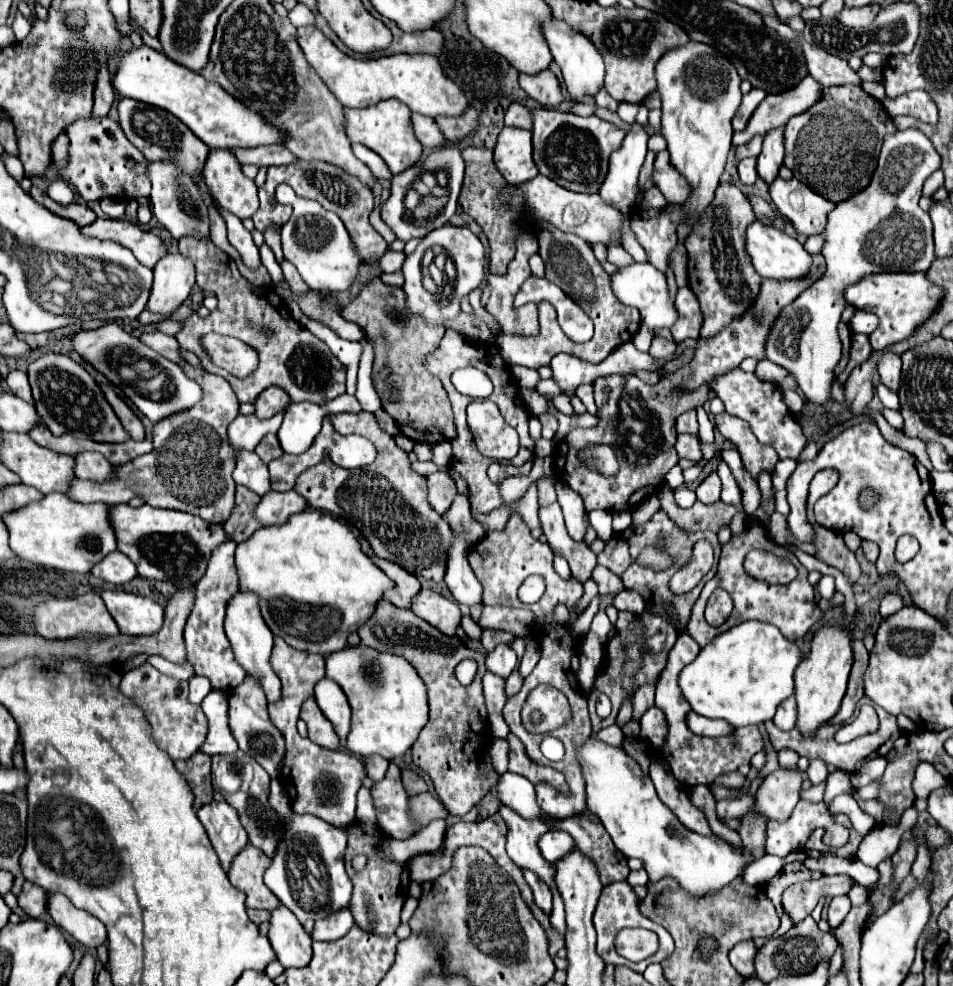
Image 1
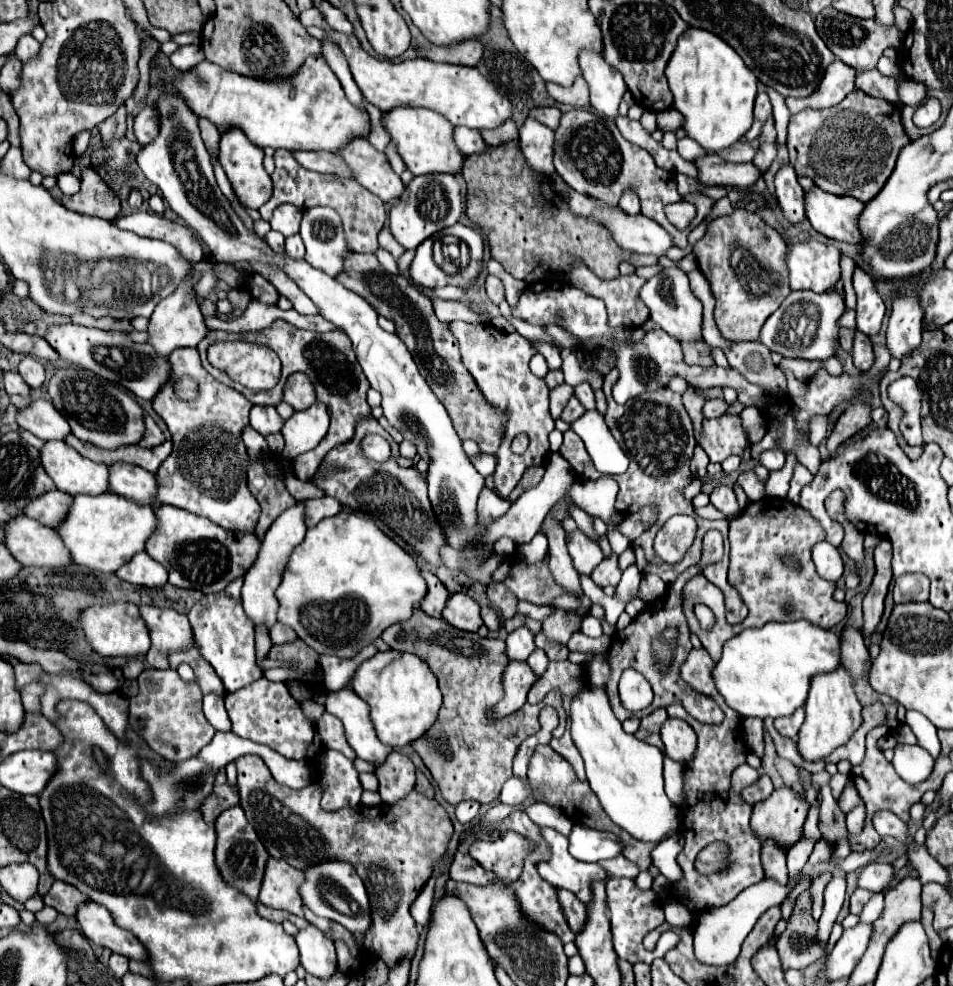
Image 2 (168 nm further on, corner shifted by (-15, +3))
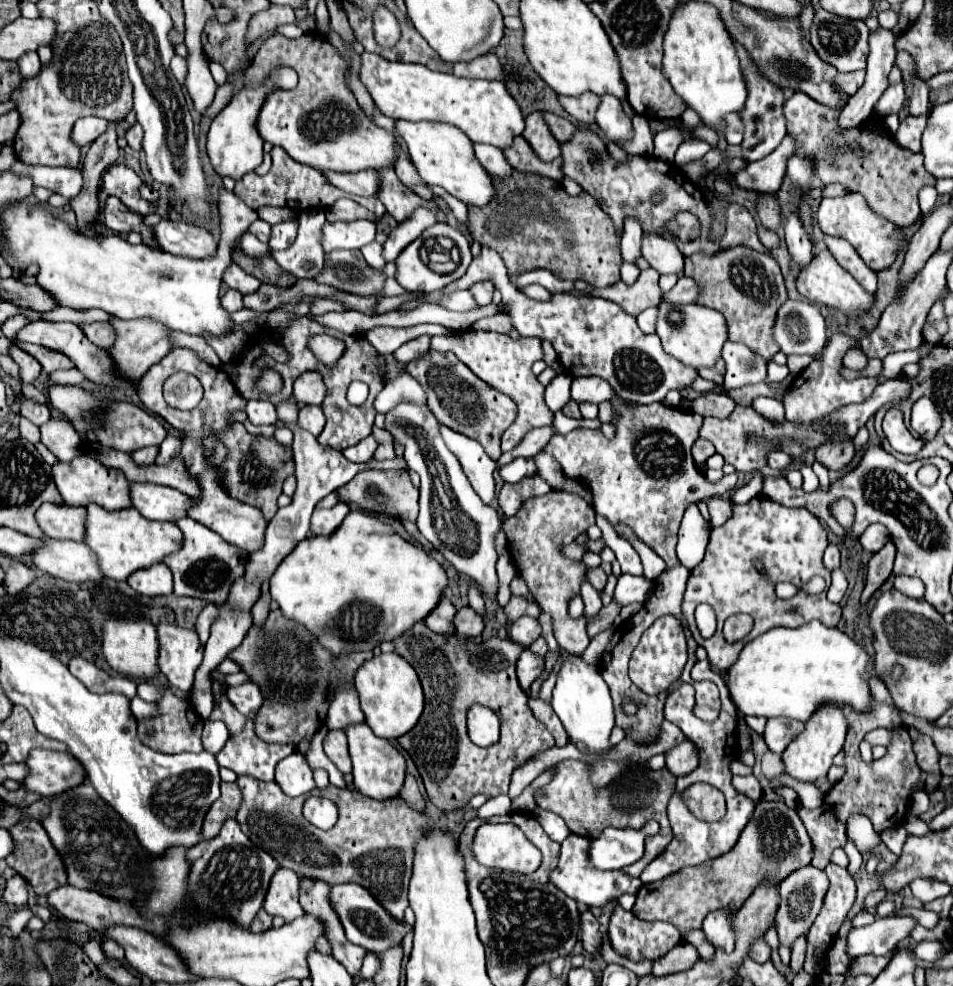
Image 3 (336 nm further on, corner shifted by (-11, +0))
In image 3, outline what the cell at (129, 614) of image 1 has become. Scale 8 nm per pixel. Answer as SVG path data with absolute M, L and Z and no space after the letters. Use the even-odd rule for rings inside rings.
M157 624L159 634L159 670L167 676L169 684L189 692L193 674L203 660L203 652L195 630L179 628L173 624Z

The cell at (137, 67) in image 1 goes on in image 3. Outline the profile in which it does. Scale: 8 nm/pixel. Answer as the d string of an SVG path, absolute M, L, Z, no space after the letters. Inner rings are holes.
M309 32L295 40L281 34L267 38L255 54L255 64L243 72L241 86L259 88L273 70L283 66L299 74L299 86L295 90L271 90L267 94L257 118L259 136L265 142L287 150L297 162L317 170L379 170L395 162L395 136L375 126L359 108L353 92L345 86L347 64L329 40L317 32Z

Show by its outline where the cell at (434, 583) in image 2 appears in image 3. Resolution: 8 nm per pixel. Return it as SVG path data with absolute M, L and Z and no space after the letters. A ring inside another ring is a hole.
M443 596L435 606L435 610L429 612L429 616L425 618L425 624L435 632L449 634L453 632L453 616L455 616L455 606L449 602L449 598Z

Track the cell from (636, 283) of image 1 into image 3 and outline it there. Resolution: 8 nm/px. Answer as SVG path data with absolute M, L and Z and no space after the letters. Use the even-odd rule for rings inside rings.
M663 298L659 302L657 312L657 334L661 338L663 350L677 358L679 362L699 368L699 366L713 366L715 360L721 356L721 346L727 342L727 326L719 312L691 304L691 306L677 306L667 304Z

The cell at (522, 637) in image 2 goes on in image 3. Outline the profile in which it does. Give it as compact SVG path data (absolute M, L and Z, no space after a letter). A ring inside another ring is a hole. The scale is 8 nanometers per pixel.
M521 616L519 620L515 620L509 628L507 628L507 634L513 642L521 644L523 648L529 648L541 634L541 626L535 618L529 618L529 616Z

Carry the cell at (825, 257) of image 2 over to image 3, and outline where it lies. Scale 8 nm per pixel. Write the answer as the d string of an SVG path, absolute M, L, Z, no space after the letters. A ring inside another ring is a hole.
M825 248L821 250L817 256L813 256L811 264L807 264L805 268L799 270L797 274L797 290L803 298L807 298L813 304L825 304L829 308L837 308L845 314L857 314L861 316L863 312L869 310L869 306L873 304L873 296L867 294L849 272L845 272L837 260L831 256L831 252Z

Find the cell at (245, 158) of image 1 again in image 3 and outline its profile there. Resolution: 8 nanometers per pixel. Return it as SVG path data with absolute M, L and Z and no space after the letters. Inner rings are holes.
M321 170L323 176L327 176L327 180L349 192L349 194L357 194L357 196L375 196L377 192L377 172L375 170L363 170L363 172L327 172Z

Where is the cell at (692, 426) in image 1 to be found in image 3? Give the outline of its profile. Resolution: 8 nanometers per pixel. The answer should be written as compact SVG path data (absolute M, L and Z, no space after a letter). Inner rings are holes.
M707 392L691 402L691 412L713 418L727 418L733 412L733 408L735 402L723 392Z

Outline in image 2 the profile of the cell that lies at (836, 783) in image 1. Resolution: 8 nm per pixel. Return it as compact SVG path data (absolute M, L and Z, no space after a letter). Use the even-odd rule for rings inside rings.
M849 781L849 785L845 787L845 791L843 791L841 797L839 797L839 807L843 809L843 813L849 813L859 801L861 801L861 799L859 799L859 795L855 793L855 787L853 787L851 781Z

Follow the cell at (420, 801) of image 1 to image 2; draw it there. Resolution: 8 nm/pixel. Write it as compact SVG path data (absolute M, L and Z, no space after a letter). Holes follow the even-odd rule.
M243 755L235 761L235 765L237 765L237 785L239 785L239 795L241 795L241 809L245 811L247 821L257 831L257 835L263 841L269 855L275 859L283 859L291 867L301 869L301 871L305 871L309 865L319 865L319 863L333 861L333 859L351 863L355 867L357 875L363 879L367 893L369 893L369 901L371 901L373 925L363 939L363 941L367 941L365 947L373 955L383 959L389 969L399 965L399 961L413 957L413 953L417 949L419 933L415 929L415 921L409 913L409 907L415 901L415 897L421 893L423 885L433 877L435 865L445 855L447 843L453 835L453 825L451 825L451 819L445 813L445 809L435 799L427 799L425 795L411 791L407 797L403 797L403 801L397 801L393 805L385 805L385 803L381 803L377 807L357 805L357 807L339 809L335 813L327 813L319 807L319 799L321 799L321 791L323 791L323 787L319 783L311 783L309 787L299 789L299 791L287 789L273 779L271 771L257 755Z

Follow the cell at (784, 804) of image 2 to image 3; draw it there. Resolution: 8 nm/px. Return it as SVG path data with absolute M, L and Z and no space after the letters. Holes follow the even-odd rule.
M777 800L777 802L757 802L755 804L755 812L753 818L749 820L749 824L743 828L739 842L735 844L735 848L725 854L719 856L703 866L697 868L683 868L677 874L671 874L655 884L647 884L641 886L641 890L637 892L637 902L633 906L633 914L641 920L665 920L671 922L673 926L679 928L681 934L685 934L691 928L701 928L703 918L719 908L731 906L731 908L739 908L743 906L743 902L751 896L751 892L755 890L755 886L767 876L773 882L781 882L785 876L789 876L793 870L805 868L811 862L811 840L805 832L805 826L801 822L801 818L797 816L795 810L787 808L785 802Z

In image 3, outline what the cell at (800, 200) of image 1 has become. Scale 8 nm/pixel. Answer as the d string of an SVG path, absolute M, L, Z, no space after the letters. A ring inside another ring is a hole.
M845 194L839 198L823 198L819 204L819 210L815 212L815 220L819 228L823 230L823 234L839 236L851 242L851 246L857 248L859 256L867 262L871 270L887 268L903 246L903 238L899 238L899 228L891 224L889 220L885 220L883 216L871 212L863 196L857 196L857 194Z

